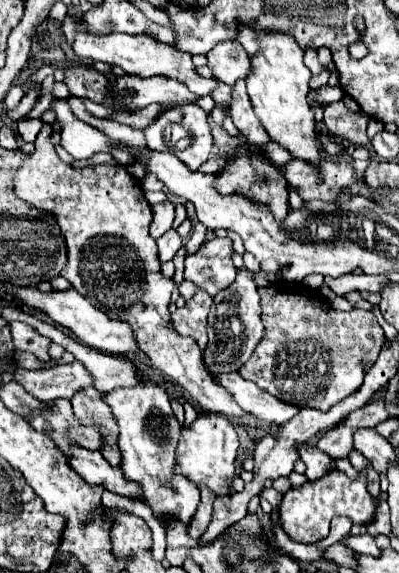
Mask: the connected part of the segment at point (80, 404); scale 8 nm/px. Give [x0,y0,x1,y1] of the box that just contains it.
[71,388,119,466]

